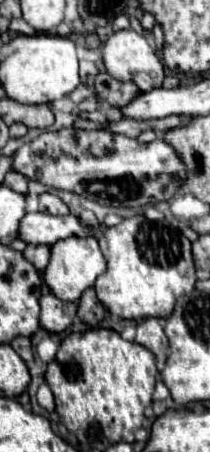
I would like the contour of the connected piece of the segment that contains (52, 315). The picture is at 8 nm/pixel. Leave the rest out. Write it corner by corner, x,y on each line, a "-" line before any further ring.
52,293
40,297
40,327
48,333
66,331
76,317
76,303
60,301

